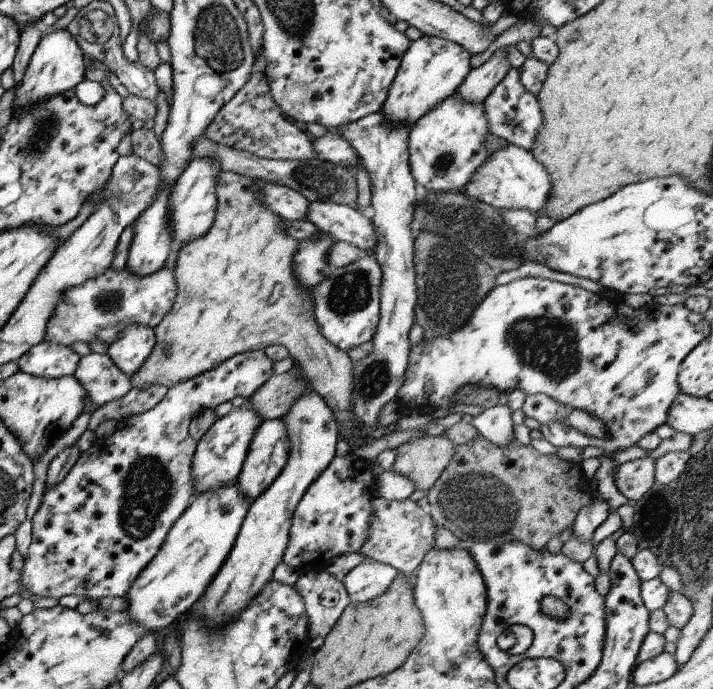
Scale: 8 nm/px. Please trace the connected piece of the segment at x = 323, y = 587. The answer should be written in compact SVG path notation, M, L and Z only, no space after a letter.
M327 571L310 572L300 575L294 585L306 606L308 637L310 648L318 651L326 636L351 604L342 581L338 581Z

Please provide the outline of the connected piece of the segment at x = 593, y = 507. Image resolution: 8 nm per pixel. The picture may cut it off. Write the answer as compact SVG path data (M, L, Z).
M595 493L593 501L582 508L576 516L572 529L572 535L576 536L582 542L591 542L596 528L608 518L610 514L610 504L606 500L595 499L598 494Z

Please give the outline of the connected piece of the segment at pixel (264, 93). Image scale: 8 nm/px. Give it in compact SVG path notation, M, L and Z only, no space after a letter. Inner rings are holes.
M254 70L246 85L227 103L206 128L205 136L214 143L254 154L258 159L283 159L290 161L308 161L320 158L317 156L313 140L307 131L302 131L291 120L282 116L281 109L273 100L271 89L264 71Z

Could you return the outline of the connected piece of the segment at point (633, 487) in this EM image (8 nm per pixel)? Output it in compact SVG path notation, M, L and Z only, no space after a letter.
M650 457L634 459L618 465L615 483L630 502L638 502L652 488L655 472L655 461Z

